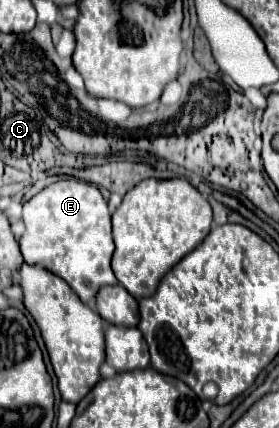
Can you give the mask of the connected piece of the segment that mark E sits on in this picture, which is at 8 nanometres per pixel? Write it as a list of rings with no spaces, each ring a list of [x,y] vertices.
[[[80,179],[52,183],[26,201],[22,217],[26,225],[26,231],[20,239],[24,261],[28,265],[40,265],[64,279],[82,303],[92,301],[100,287],[118,283],[110,267],[114,253],[110,211],[96,185]]]

